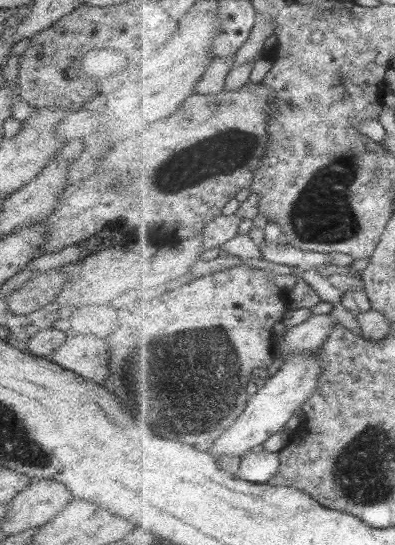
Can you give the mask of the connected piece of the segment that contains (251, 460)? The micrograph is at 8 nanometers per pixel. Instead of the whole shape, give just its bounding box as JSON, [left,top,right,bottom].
[238,452,282,484]

